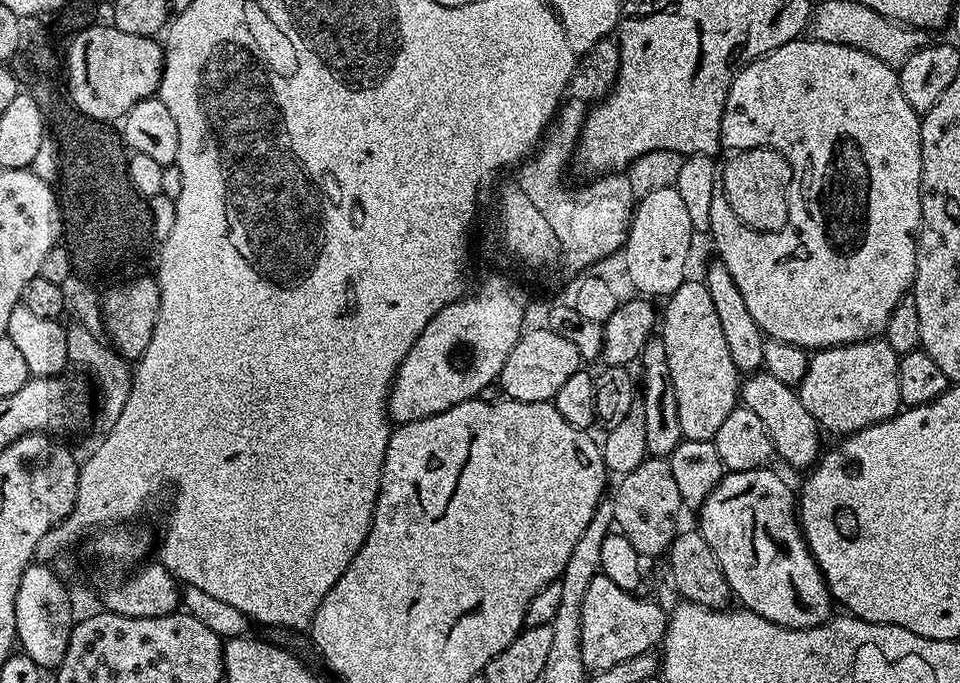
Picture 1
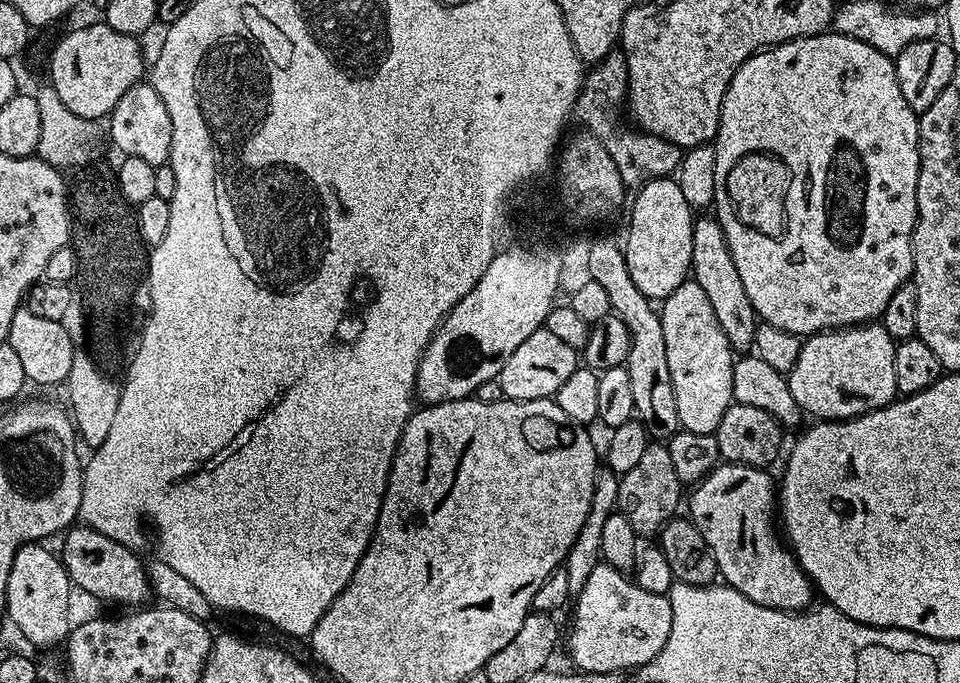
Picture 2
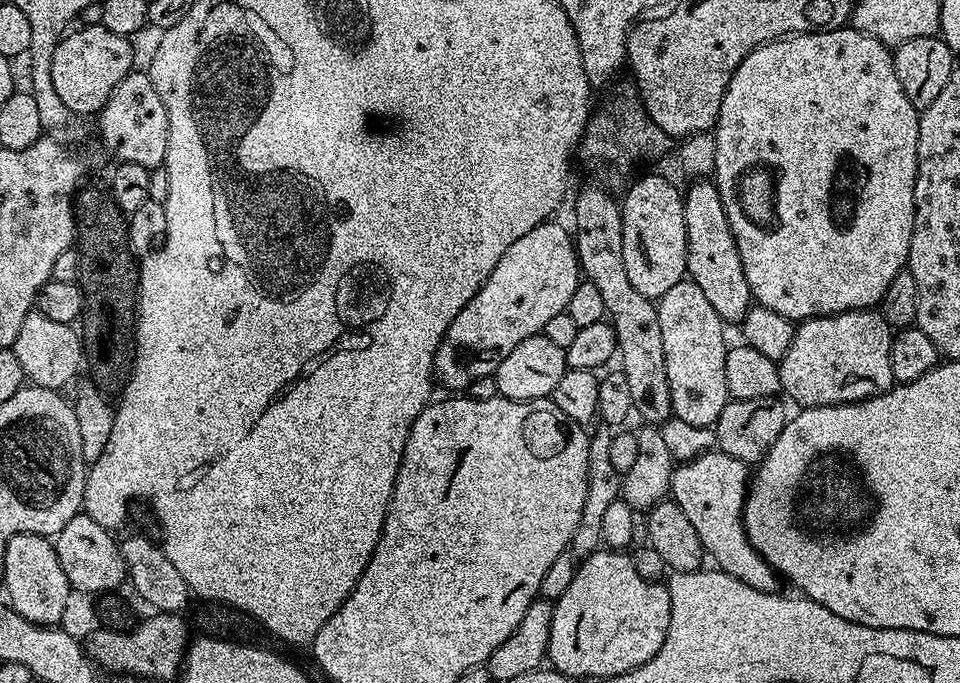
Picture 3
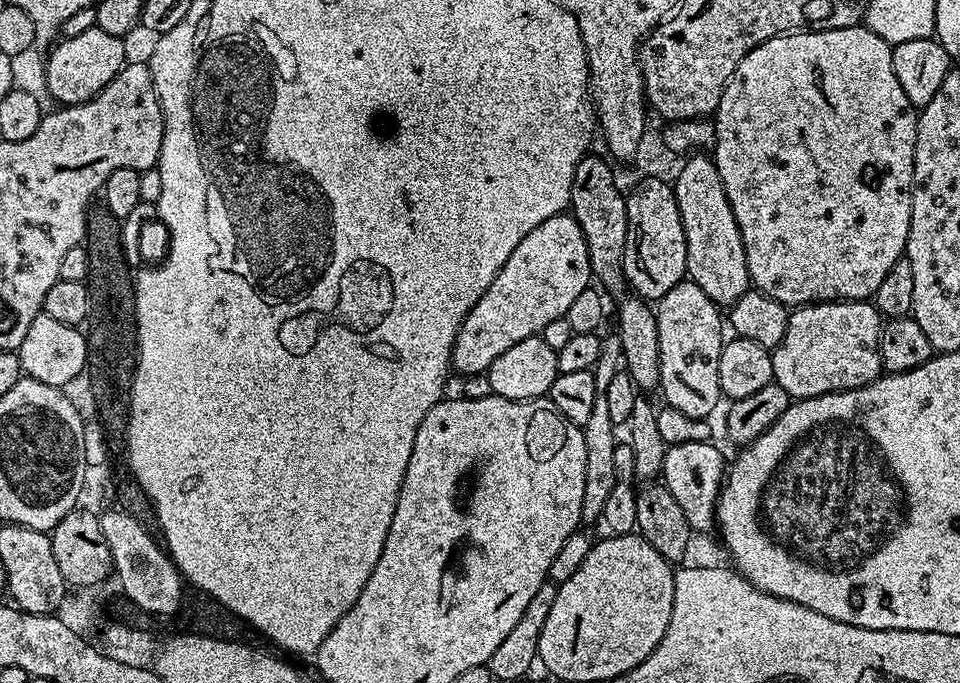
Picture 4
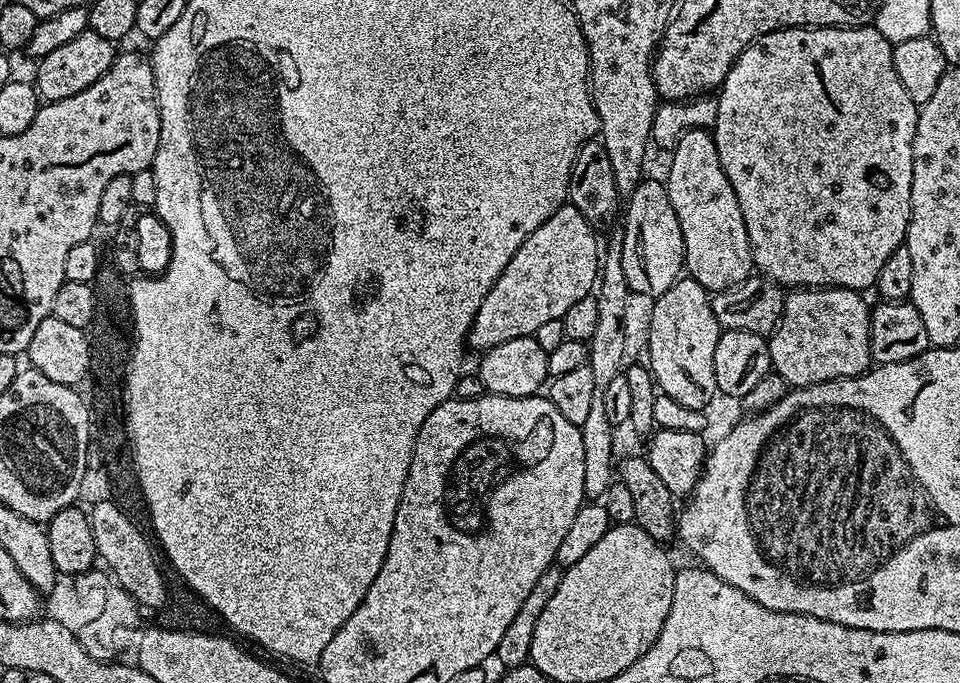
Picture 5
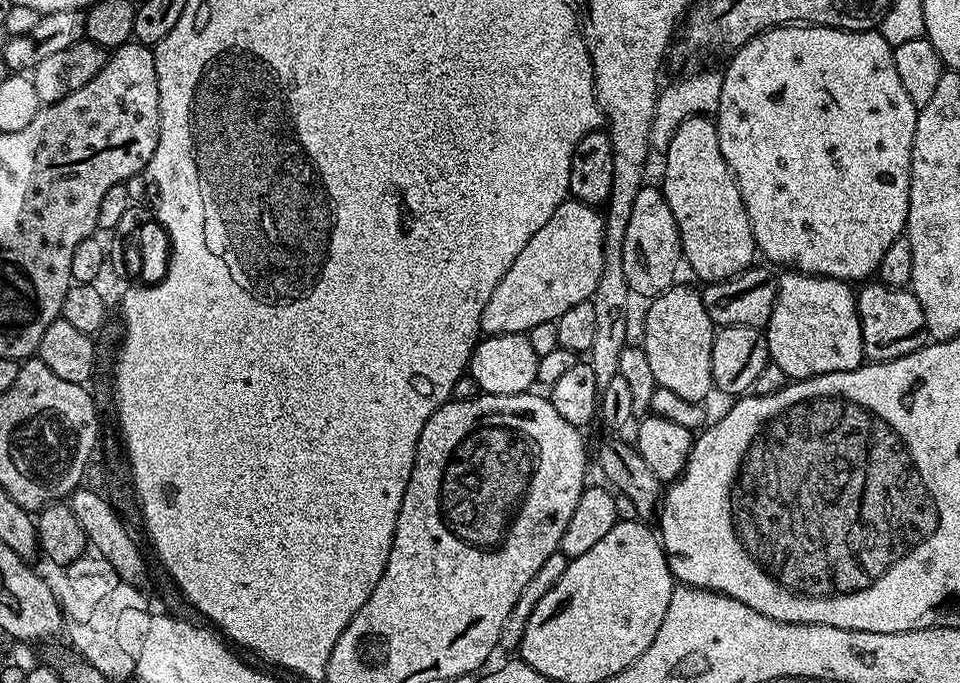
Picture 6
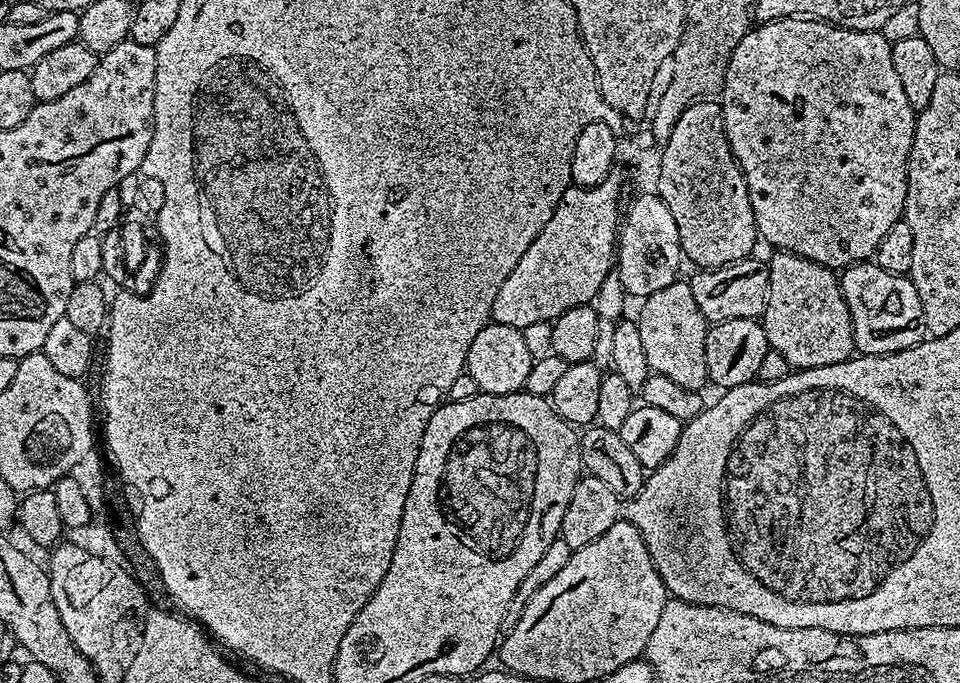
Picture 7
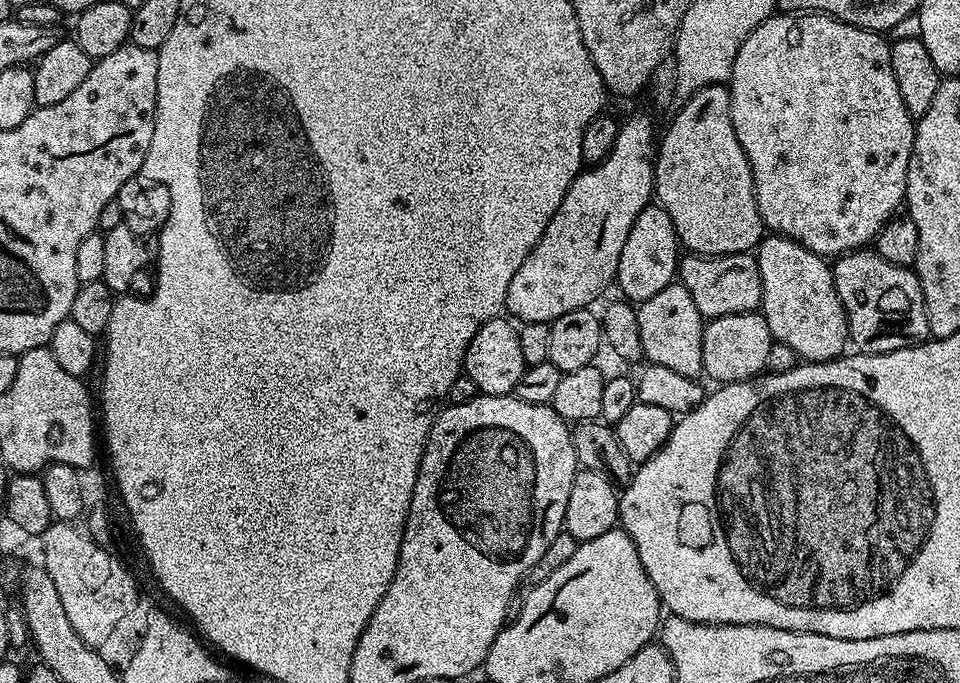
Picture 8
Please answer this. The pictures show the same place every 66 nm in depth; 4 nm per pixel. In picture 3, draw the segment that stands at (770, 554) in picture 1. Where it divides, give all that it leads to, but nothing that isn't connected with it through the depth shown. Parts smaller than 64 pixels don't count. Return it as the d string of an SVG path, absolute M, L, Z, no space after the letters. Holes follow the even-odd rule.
M713 450L673 467L670 496L682 514L690 518L690 526L694 526L705 553L716 559L715 567L719 571L738 578L738 582L746 582L746 586L754 590L771 592L774 588L772 568L757 554L744 529L742 509L744 499L748 497L749 483L749 465L738 458L730 458L730 454Z

